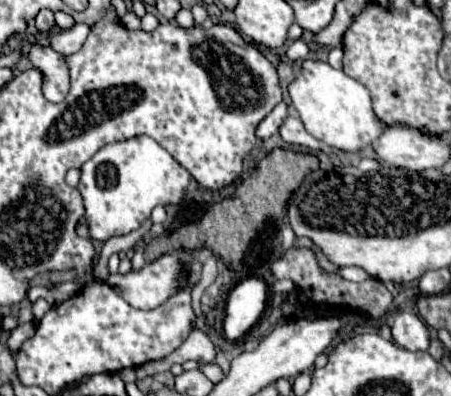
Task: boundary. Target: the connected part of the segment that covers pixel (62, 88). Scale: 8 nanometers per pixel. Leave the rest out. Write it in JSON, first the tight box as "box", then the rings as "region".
{"box":[26,45,70,103],"region":[[[34,45],[26,57],[44,77],[44,83],[42,83],[44,97],[52,103],[64,101],[64,97],[68,95],[68,89],[70,89],[70,73],[68,73],[66,55],[54,51],[48,45],[44,45],[44,47]]]}

